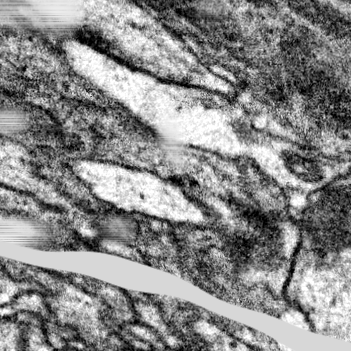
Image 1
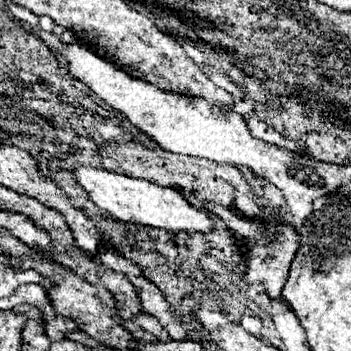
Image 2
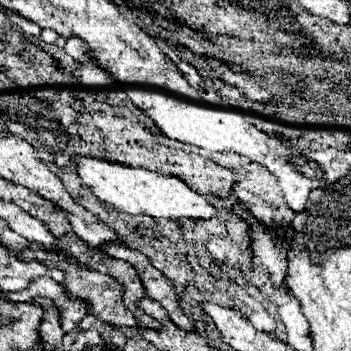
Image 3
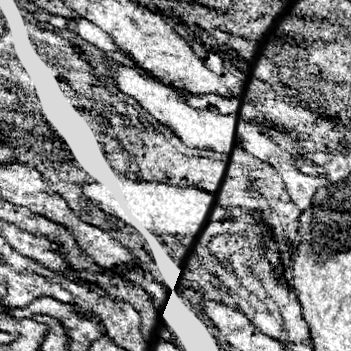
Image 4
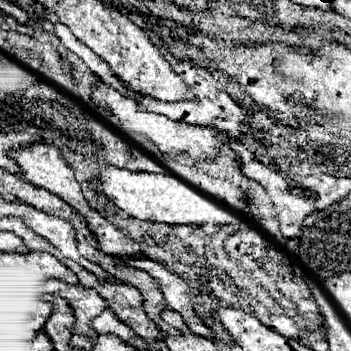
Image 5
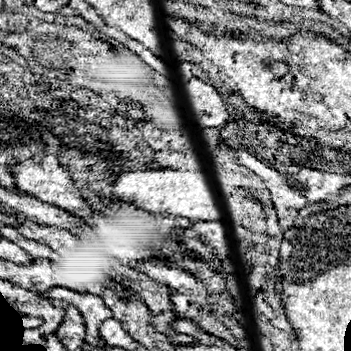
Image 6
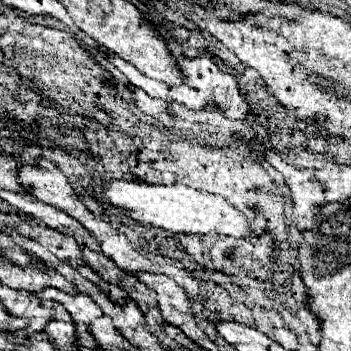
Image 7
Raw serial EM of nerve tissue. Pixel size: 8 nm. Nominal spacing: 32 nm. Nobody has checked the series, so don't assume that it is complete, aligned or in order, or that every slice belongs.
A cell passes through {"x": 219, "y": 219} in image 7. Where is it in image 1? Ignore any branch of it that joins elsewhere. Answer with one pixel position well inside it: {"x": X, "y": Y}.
{"x": 129, "y": 191}

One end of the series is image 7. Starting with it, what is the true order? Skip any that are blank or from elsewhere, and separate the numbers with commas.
7, 6, 5, 4, 3, 2, 1

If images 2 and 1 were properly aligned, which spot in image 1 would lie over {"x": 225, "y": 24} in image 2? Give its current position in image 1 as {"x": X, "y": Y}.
{"x": 222, "y": 14}

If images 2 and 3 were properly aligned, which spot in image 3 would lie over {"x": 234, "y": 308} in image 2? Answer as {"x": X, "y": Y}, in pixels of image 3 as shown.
{"x": 239, "y": 304}

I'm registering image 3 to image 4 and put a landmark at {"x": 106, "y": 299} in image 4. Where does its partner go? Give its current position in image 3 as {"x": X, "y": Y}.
{"x": 97, "y": 275}

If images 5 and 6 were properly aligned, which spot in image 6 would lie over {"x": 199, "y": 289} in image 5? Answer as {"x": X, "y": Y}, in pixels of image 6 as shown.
{"x": 213, "y": 290}

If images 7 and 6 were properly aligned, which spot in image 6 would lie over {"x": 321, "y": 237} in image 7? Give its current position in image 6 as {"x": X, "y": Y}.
{"x": 304, "y": 239}

